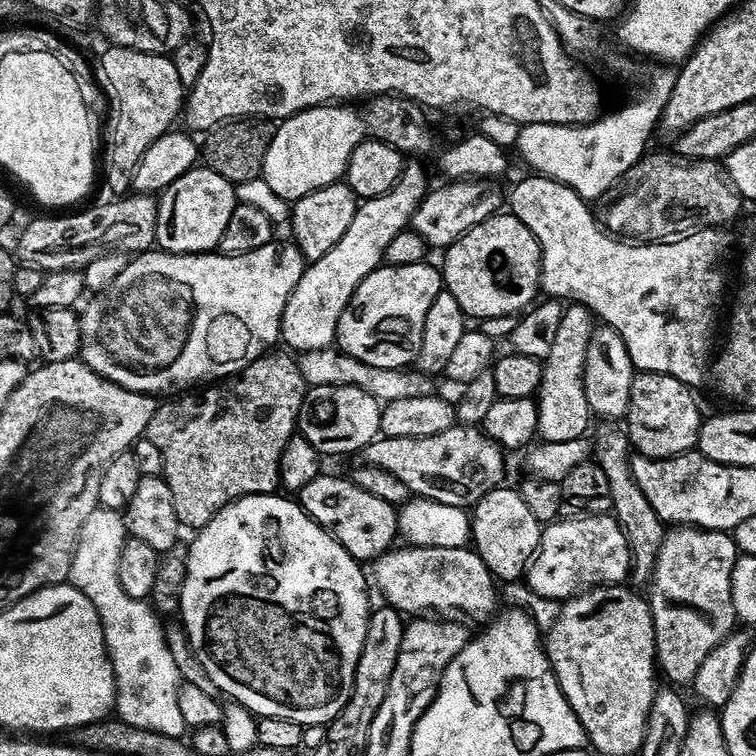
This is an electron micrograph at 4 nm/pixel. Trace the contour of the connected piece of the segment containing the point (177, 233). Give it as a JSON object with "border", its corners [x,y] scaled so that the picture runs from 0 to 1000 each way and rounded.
{"border":[[[272,220],[250,224],[210,255],[206,266],[205,327],[213,333],[230,336],[282,332],[290,324],[294,304],[299,304],[299,294],[304,294],[304,283],[315,269],[312,254],[303,238]]]}

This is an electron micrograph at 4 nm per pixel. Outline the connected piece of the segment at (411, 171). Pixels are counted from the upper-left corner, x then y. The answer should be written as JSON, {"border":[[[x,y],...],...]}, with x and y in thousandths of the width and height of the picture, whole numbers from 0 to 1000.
{"border":[[[540,214],[536,216],[526,241],[521,241],[521,246],[516,251],[511,251],[511,257],[496,259],[488,265],[476,265],[472,269],[468,294],[463,294],[458,310],[452,310],[452,315],[447,315],[447,320],[442,320],[442,325],[437,331],[431,331],[431,336],[426,336],[426,341],[411,345],[403,353],[399,368],[394,368],[394,378],[389,378],[389,384],[378,399],[376,414],[370,422],[370,442],[374,454],[382,455],[382,458],[380,456],[382,462],[392,460],[386,463],[399,467],[440,459],[447,437],[447,421],[452,415],[452,410],[458,410],[468,384],[479,373],[479,368],[484,368],[484,362],[504,353],[511,325],[516,325],[521,310],[533,307],[541,300],[545,284],[549,283],[550,274],[556,271],[562,258],[560,220]]]}

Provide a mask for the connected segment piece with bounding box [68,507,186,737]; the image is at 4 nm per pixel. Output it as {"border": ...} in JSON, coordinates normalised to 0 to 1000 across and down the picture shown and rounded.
{"border":[[[127,671],[108,694],[90,767],[97,778],[119,791],[132,819],[153,893],[152,946],[184,964],[242,975],[246,960],[237,943],[234,921],[241,898],[221,852],[218,827],[196,794],[172,791],[156,766],[156,738],[169,710],[169,694],[155,673]]]}

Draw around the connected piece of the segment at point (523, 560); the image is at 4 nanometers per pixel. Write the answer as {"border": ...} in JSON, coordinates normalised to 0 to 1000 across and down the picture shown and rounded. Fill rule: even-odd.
{"border":[[[663,643],[648,648],[623,673],[624,690],[623,718],[627,728],[643,743],[657,769],[683,767],[694,761],[698,747],[714,725],[717,689],[701,680],[701,669],[681,644]],[[630,718],[630,720],[628,720]]]}

